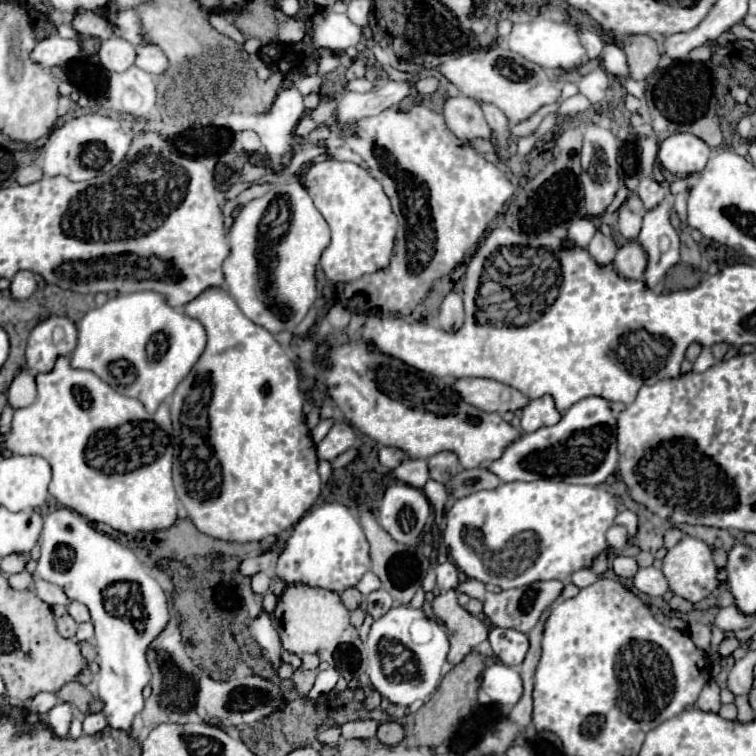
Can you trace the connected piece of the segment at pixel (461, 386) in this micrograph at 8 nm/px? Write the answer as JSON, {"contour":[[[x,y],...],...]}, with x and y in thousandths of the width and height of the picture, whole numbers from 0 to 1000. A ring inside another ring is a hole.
{"contour":[[[611,500],[601,508],[601,516],[606,516],[619,534],[640,545],[685,545],[701,532],[701,526],[683,513],[643,500]]]}

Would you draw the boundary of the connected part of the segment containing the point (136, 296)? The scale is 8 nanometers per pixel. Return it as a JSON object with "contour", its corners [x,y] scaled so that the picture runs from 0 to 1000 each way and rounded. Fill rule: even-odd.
{"contour":[[[193,384],[148,392],[132,407],[116,410],[111,423],[103,426],[103,458],[93,481],[124,492],[153,519],[185,529],[201,548],[246,500],[270,458],[272,437],[262,423],[222,405],[214,389]],[[172,481],[177,489],[172,489]]]}

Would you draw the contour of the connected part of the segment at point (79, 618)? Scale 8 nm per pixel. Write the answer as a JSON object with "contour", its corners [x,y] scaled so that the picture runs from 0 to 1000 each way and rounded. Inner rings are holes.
{"contour":[[[93,796],[93,799],[87,802],[87,810],[90,810],[101,823],[114,823],[114,820],[119,820],[116,804],[114,804],[111,799],[106,799],[106,796]]]}

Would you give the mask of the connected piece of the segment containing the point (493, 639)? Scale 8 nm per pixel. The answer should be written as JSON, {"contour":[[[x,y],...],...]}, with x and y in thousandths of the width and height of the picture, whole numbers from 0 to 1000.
{"contour":[[[653,831],[653,833],[648,833],[646,847],[648,847],[653,868],[675,884],[685,884],[693,876],[693,868],[701,854],[698,841],[688,839],[685,833]]]}

